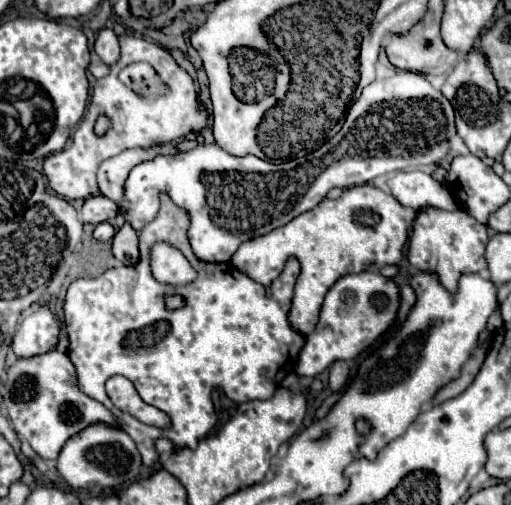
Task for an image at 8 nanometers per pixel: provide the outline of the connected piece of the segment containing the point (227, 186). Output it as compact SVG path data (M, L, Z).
M398 70L392 78L374 80L372 84L368 84L362 90L360 98L348 110L342 130L306 158L292 158L282 164L270 164L256 156L236 158L222 150L218 144L198 144L196 148L186 152L156 156L152 160L136 164L126 178L124 196L118 202L118 210L120 216L138 232L156 218L160 208L158 196L166 192L176 206L188 210L190 214L188 238L196 258L204 262L228 262L238 250L240 242L246 242L260 234L268 234L270 230L288 224L298 214L316 208L334 186L350 188L398 170L438 164L450 148L446 136L448 130L454 130L454 108L448 98L432 88L432 84L424 76Z

